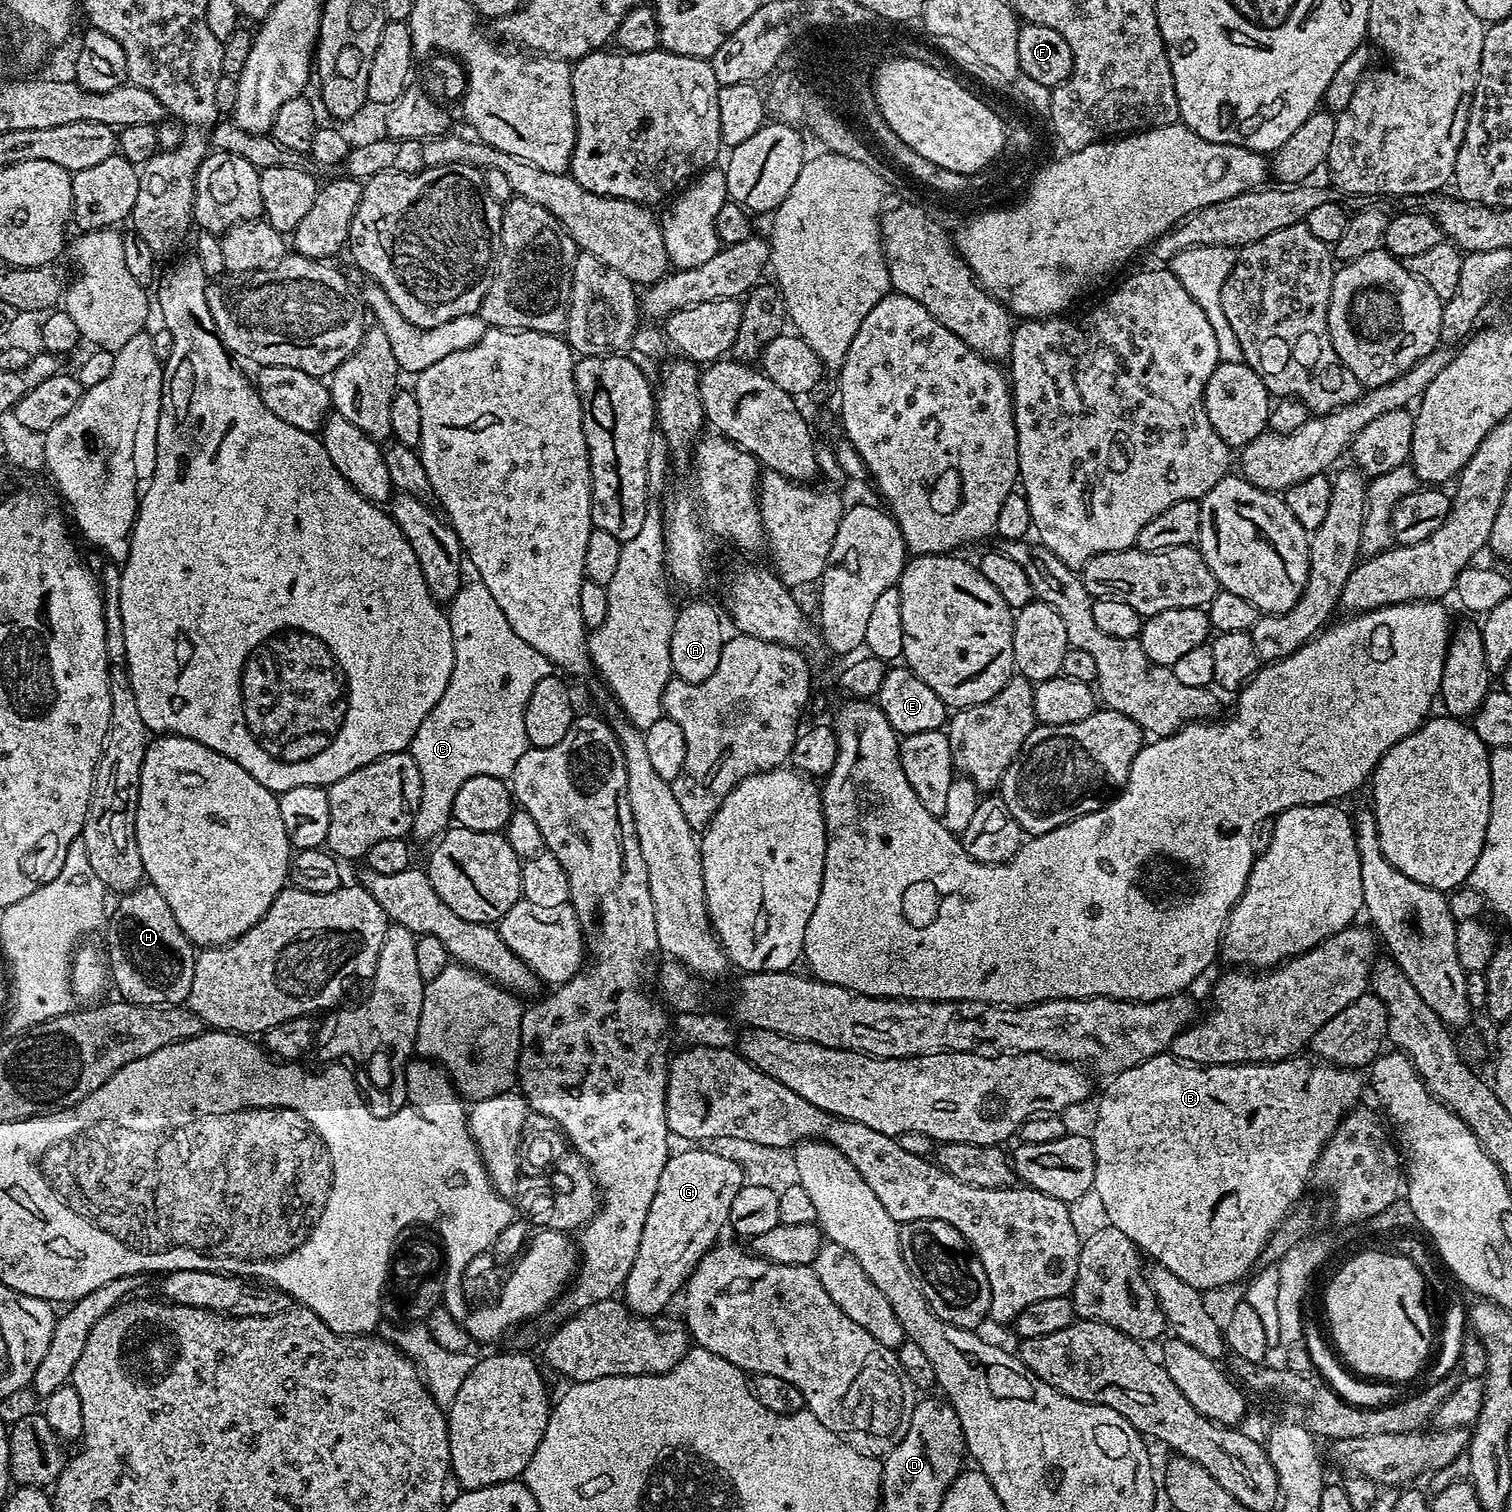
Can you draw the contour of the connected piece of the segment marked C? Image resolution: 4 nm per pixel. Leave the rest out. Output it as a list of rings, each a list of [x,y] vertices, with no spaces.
[[[468,582],[461,583],[458,594],[447,605],[446,615],[452,631],[452,673],[446,682],[442,698],[438,698],[438,702],[430,710],[430,714],[426,714],[422,726],[418,726],[418,734],[414,734],[410,745],[410,755],[412,761],[416,763],[415,775],[420,776],[420,801],[414,804],[414,811],[410,816],[410,832],[411,835],[416,835],[418,839],[429,840],[429,842],[435,841],[449,827],[452,820],[454,798],[458,798],[458,790],[462,790],[462,782],[479,776],[511,777],[514,766],[518,766],[518,758],[522,758],[522,754],[530,747],[526,738],[526,722],[524,721],[524,711],[526,710],[526,702],[530,698],[530,690],[534,690],[534,686],[538,681],[553,675],[554,672],[554,665],[545,656],[538,654],[534,650],[534,646],[526,646],[526,642],[522,642],[522,638],[518,638],[518,634],[514,634],[514,629],[510,626],[510,622],[506,622],[506,614],[502,614],[501,607],[498,606],[498,602],[494,602],[494,598],[490,595],[490,590],[486,590],[484,584],[479,582],[473,582],[473,584],[468,584]]]

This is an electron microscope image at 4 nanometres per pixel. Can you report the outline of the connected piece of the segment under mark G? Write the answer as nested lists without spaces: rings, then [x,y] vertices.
[[[692,1146],[689,1152],[676,1152],[673,1151],[669,1155],[666,1166],[662,1166],[662,1178],[658,1178],[658,1190],[654,1190],[654,1199],[650,1202],[650,1211],[646,1214],[646,1226],[642,1226],[642,1242],[638,1242],[638,1254],[634,1258],[634,1266],[630,1266],[628,1277],[624,1280],[624,1287],[622,1289],[622,1303],[634,1316],[647,1316],[649,1318],[656,1318],[661,1315],[660,1311],[671,1302],[672,1299],[677,1299],[678,1293],[683,1289],[684,1281],[688,1279],[692,1269],[695,1267],[700,1257],[713,1247],[717,1241],[716,1235],[720,1230],[724,1230],[728,1222],[728,1215],[730,1214],[730,1202],[734,1202],[734,1194],[745,1183],[746,1176],[743,1171],[735,1172],[722,1157],[716,1152],[703,1152],[703,1147]]]

